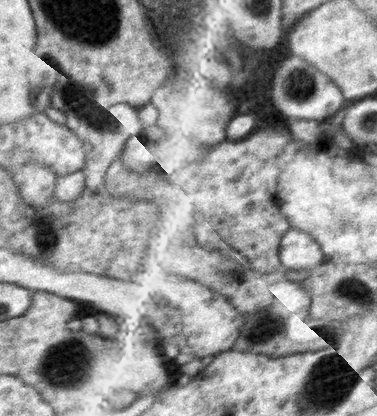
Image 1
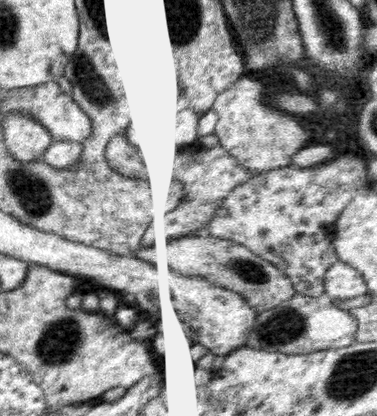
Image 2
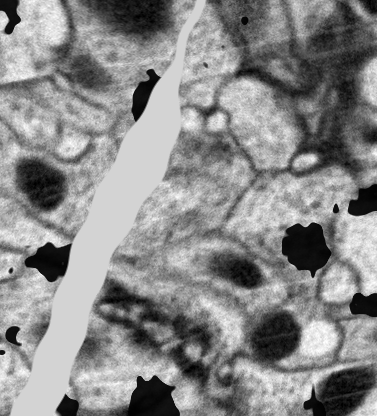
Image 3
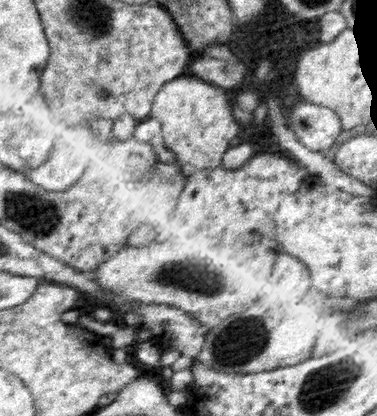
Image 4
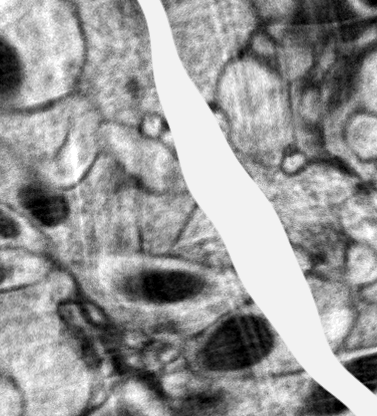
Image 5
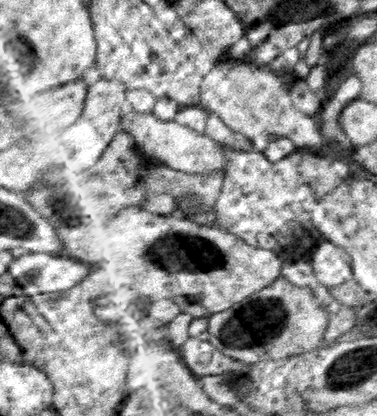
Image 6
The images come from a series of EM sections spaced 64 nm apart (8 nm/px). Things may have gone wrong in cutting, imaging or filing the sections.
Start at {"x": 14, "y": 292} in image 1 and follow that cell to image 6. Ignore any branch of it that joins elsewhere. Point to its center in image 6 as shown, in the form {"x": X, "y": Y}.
{"x": 34, "y": 274}

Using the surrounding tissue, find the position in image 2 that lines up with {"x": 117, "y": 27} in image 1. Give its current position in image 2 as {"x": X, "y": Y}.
{"x": 198, "y": 30}

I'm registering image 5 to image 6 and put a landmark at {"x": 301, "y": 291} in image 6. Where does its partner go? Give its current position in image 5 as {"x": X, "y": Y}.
{"x": 333, "y": 288}

